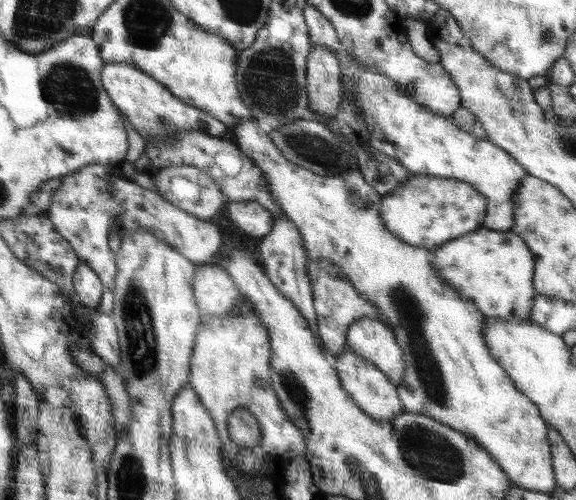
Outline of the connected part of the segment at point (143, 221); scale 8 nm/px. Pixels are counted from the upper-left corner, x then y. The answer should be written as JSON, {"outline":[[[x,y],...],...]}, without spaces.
{"outline":[[[89,164],[74,174],[61,177],[61,186],[53,193],[48,209],[49,220],[75,250],[79,261],[85,260],[103,284],[115,291],[116,254],[109,248],[109,235],[133,235],[137,231],[153,233],[183,257],[195,263],[209,261],[221,251],[221,233],[209,221],[195,219],[151,189],[117,177],[112,165]]]}

